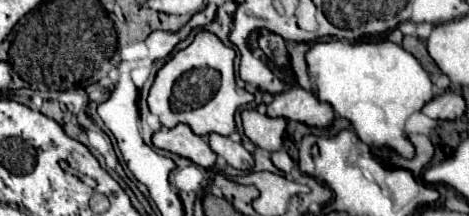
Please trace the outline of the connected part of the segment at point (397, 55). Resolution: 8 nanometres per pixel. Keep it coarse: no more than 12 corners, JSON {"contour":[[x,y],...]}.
{"contour":[[317,42],[319,100],[361,142],[415,156],[405,122],[433,98],[411,52]]}

